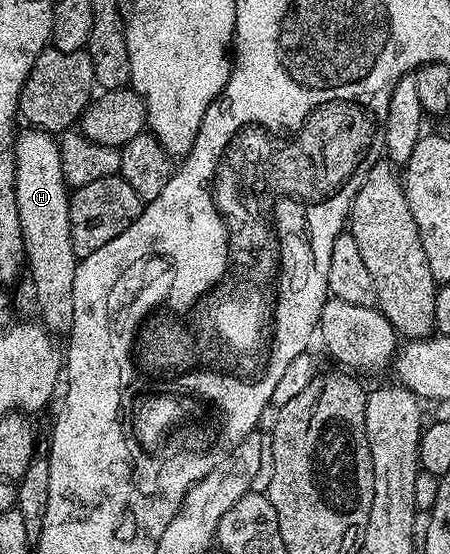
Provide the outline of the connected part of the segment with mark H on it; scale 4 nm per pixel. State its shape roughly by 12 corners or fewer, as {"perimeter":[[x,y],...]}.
{"perimeter":[[47,132],[16,137],[16,201],[39,319],[74,322],[70,189]]}

